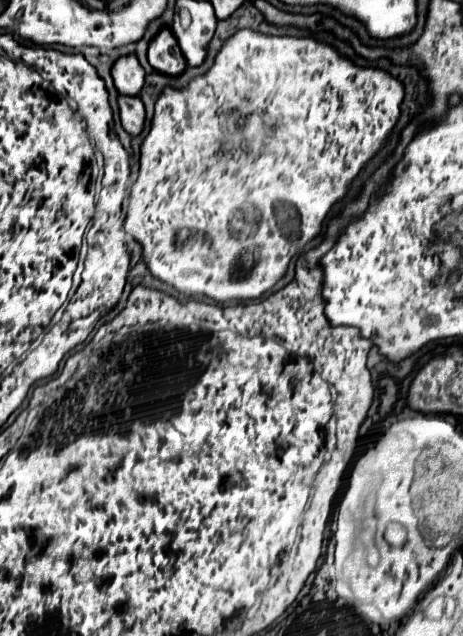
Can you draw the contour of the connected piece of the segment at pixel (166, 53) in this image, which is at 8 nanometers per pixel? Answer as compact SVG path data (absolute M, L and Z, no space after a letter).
M162 28L158 36L150 42L148 62L156 72L166 76L180 76L184 72L186 58L182 56L182 50L168 28Z

